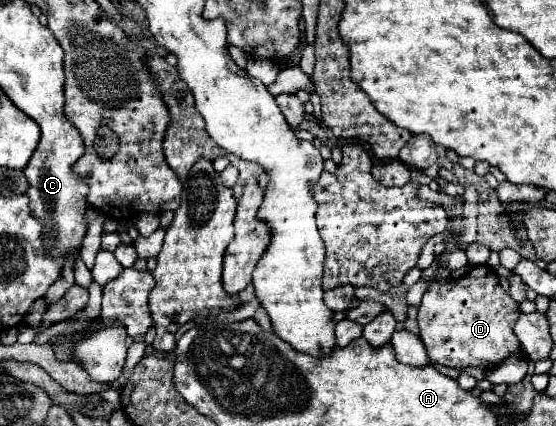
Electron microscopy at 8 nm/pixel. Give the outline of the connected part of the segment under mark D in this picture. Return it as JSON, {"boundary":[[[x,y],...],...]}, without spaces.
{"boundary":[[[475,266],[459,280],[431,284],[419,306],[419,336],[431,360],[449,368],[475,366],[491,370],[519,348],[513,324],[519,318],[517,302],[499,286],[491,266]]]}

